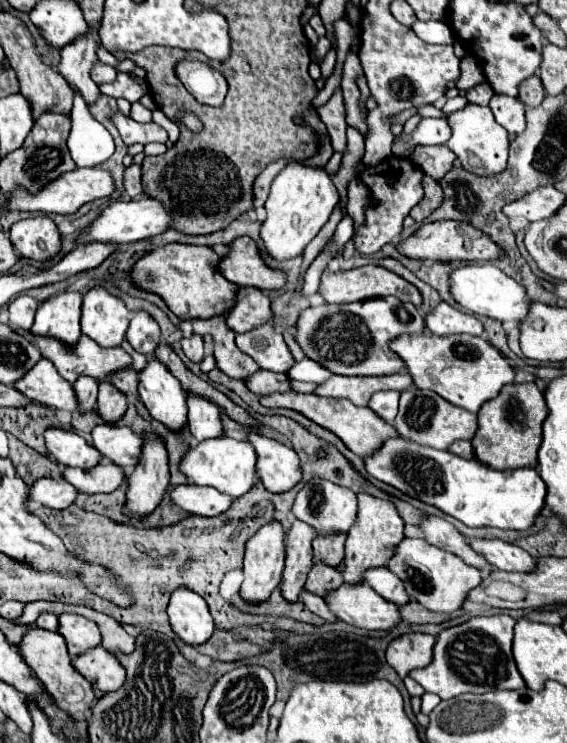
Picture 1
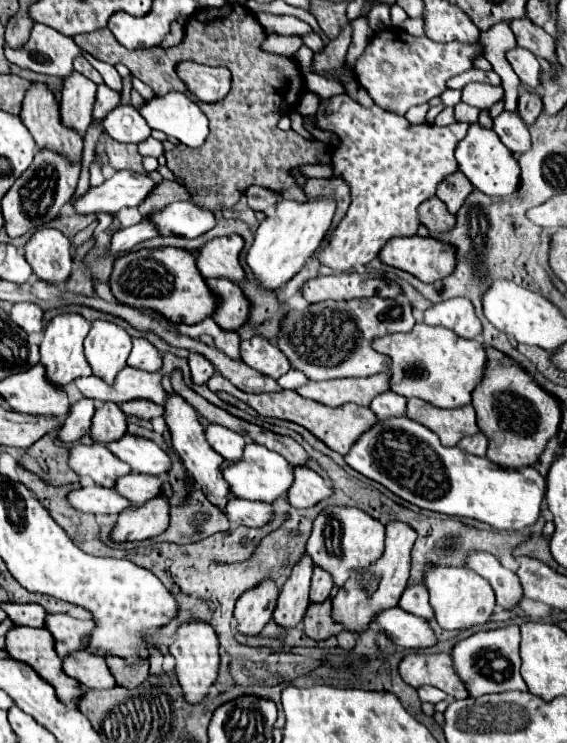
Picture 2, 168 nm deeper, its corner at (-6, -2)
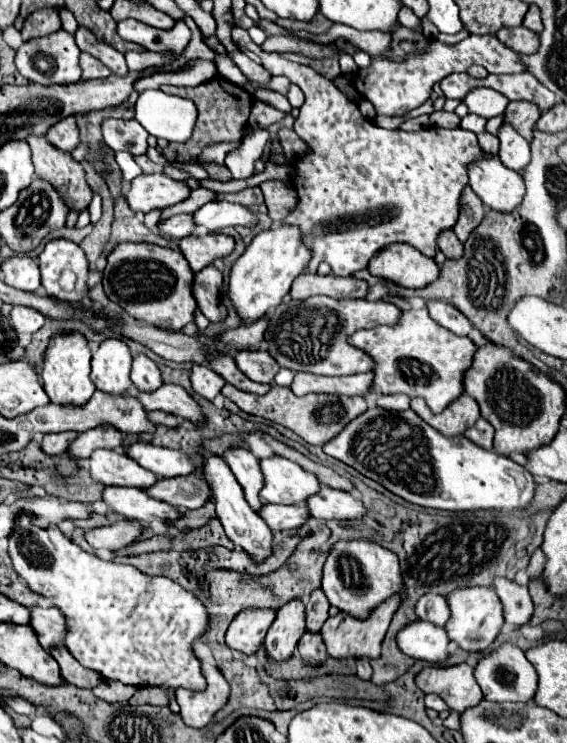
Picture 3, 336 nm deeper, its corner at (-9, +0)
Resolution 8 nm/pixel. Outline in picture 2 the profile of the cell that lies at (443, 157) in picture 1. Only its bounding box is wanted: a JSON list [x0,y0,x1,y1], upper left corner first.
[438,171,472,215]

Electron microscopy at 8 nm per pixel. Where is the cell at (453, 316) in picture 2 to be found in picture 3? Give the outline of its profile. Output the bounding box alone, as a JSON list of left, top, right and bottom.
[427,301,473,335]

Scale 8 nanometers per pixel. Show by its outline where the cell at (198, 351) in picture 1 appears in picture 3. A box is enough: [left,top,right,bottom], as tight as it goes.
[191,363,225,401]

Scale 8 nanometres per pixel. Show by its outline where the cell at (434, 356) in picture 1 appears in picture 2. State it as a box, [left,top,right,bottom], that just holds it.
[372,323,486,409]

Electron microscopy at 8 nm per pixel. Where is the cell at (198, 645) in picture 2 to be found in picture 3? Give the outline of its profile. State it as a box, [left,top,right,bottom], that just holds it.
[177,661,229,727]

